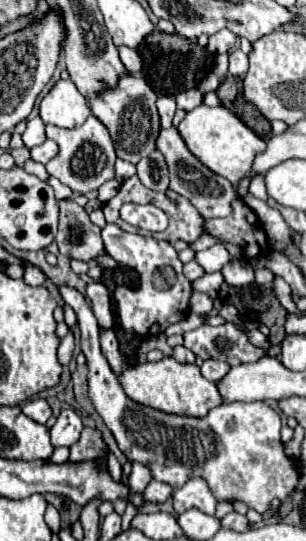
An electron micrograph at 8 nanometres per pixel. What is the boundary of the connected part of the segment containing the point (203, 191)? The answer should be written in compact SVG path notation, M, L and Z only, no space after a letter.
M169 127L169 129L161 129L159 131L159 137L157 137L157 145L155 145L157 151L163 153L165 161L167 161L167 167L169 167L169 179L171 179L171 189L179 195L183 195L185 199L191 201L191 205L199 211L201 217L205 219L211 219L211 217L225 217L229 215L231 211L231 201L237 199L237 195L233 195L233 189L231 189L231 183L213 173L211 169L207 169L185 145L183 137L179 135L177 127Z

